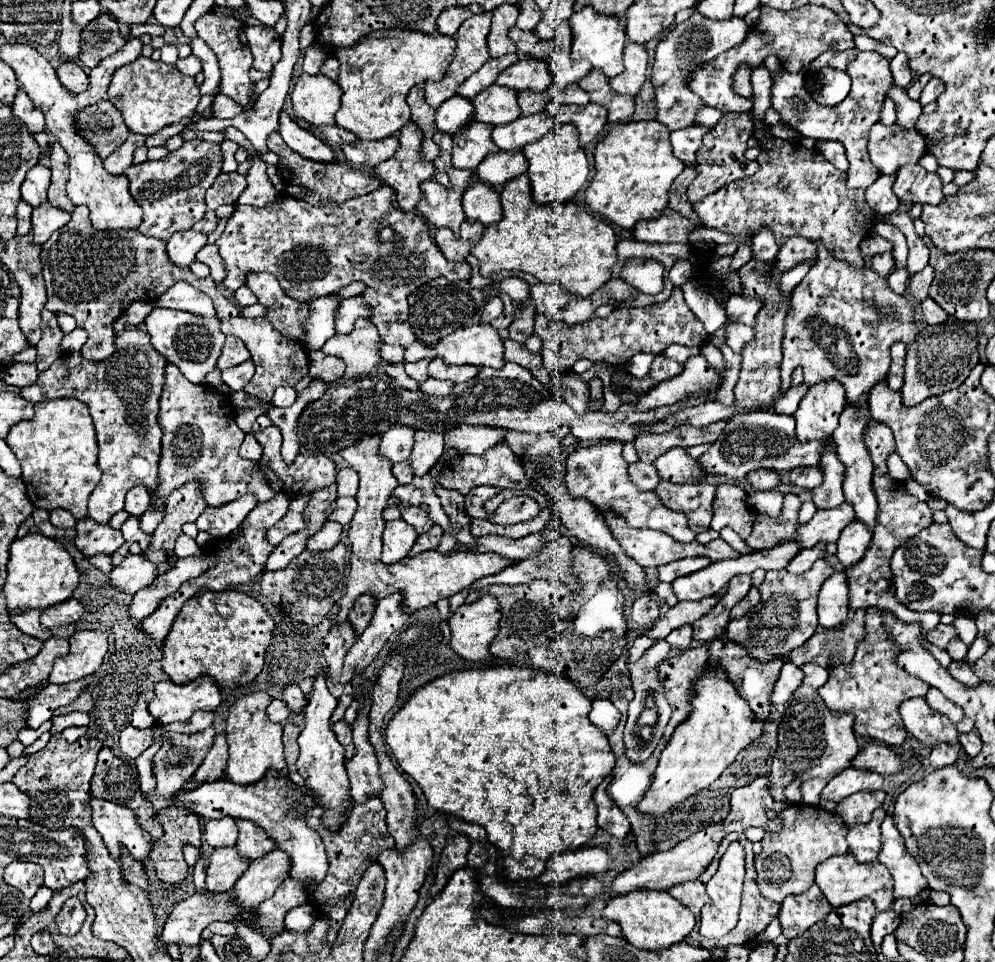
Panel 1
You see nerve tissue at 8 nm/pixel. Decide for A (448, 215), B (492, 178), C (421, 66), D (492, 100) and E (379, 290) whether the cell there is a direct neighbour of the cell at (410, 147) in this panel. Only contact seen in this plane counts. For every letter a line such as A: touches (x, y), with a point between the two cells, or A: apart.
A: touches (422, 192)
B: apart
C: touches (403, 127)
D: apart
E: touches (394, 201)

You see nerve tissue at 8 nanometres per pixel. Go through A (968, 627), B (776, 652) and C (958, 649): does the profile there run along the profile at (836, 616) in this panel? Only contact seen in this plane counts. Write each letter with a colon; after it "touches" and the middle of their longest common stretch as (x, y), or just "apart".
A: apart
B: touches (816, 599)
C: apart

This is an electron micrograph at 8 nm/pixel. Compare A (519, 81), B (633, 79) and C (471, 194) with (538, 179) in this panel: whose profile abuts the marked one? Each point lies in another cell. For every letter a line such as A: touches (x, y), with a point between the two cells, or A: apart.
A: apart
B: apart
C: apart

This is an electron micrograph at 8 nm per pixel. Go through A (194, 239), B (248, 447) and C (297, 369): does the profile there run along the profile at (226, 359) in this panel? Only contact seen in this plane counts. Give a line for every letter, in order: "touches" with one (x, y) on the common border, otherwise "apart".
A: apart
B: apart
C: touches (243, 343)

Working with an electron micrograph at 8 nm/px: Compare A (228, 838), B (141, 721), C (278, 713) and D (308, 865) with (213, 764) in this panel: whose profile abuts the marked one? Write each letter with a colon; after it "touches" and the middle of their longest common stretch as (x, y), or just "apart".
A: apart
B: apart
C: apart
D: touches (210, 781)

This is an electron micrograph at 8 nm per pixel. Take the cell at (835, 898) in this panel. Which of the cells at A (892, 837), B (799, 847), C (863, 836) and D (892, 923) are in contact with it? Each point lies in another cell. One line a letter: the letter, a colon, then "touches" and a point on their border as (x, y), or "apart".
A: touches (890, 874)
B: touches (824, 861)
C: touches (860, 861)
D: touches (883, 910)

